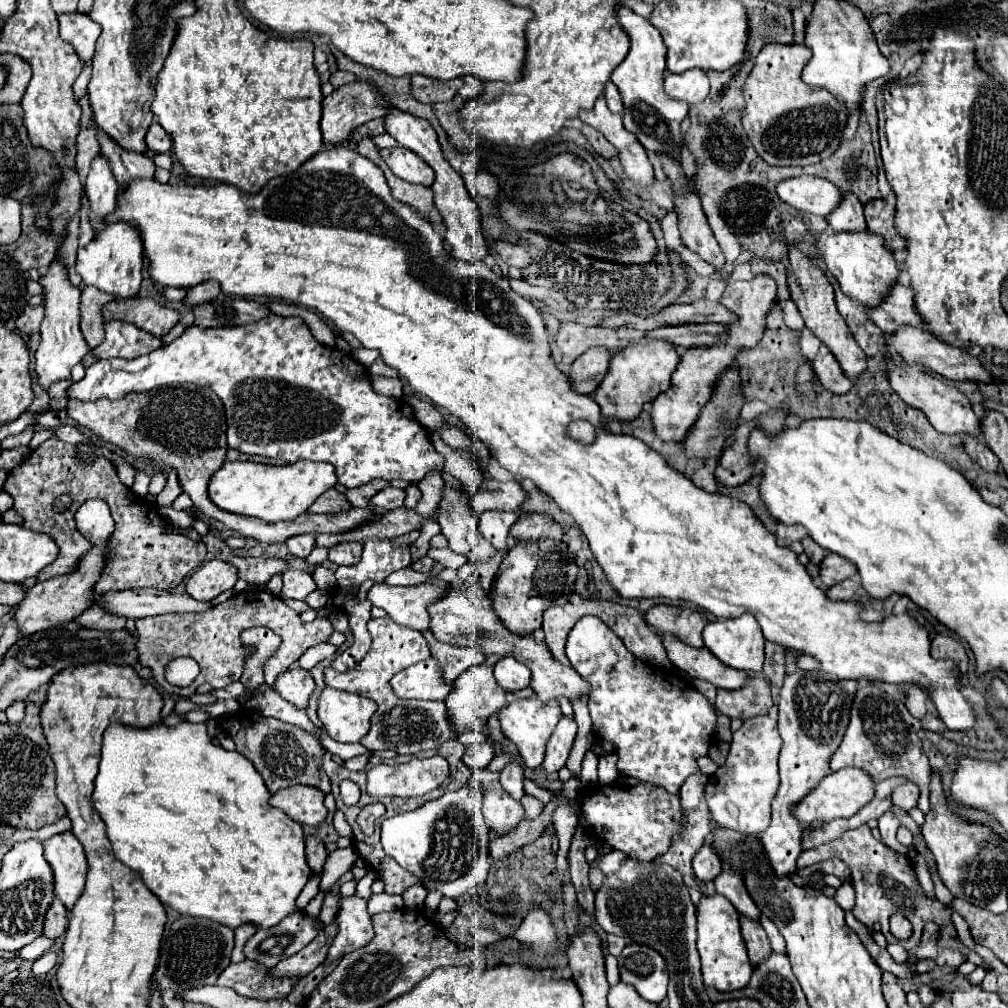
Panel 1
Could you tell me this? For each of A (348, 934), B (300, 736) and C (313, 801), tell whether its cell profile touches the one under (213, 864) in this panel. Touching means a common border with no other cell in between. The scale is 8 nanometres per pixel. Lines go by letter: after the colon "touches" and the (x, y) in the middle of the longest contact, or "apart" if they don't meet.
A: apart
B: touches (255, 769)
C: touches (284, 812)

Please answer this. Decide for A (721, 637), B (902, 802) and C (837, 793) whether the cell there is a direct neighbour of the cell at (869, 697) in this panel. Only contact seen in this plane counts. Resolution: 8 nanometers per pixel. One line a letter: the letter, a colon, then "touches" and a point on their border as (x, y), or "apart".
A: apart
B: touches (918, 790)
C: touches (858, 768)

